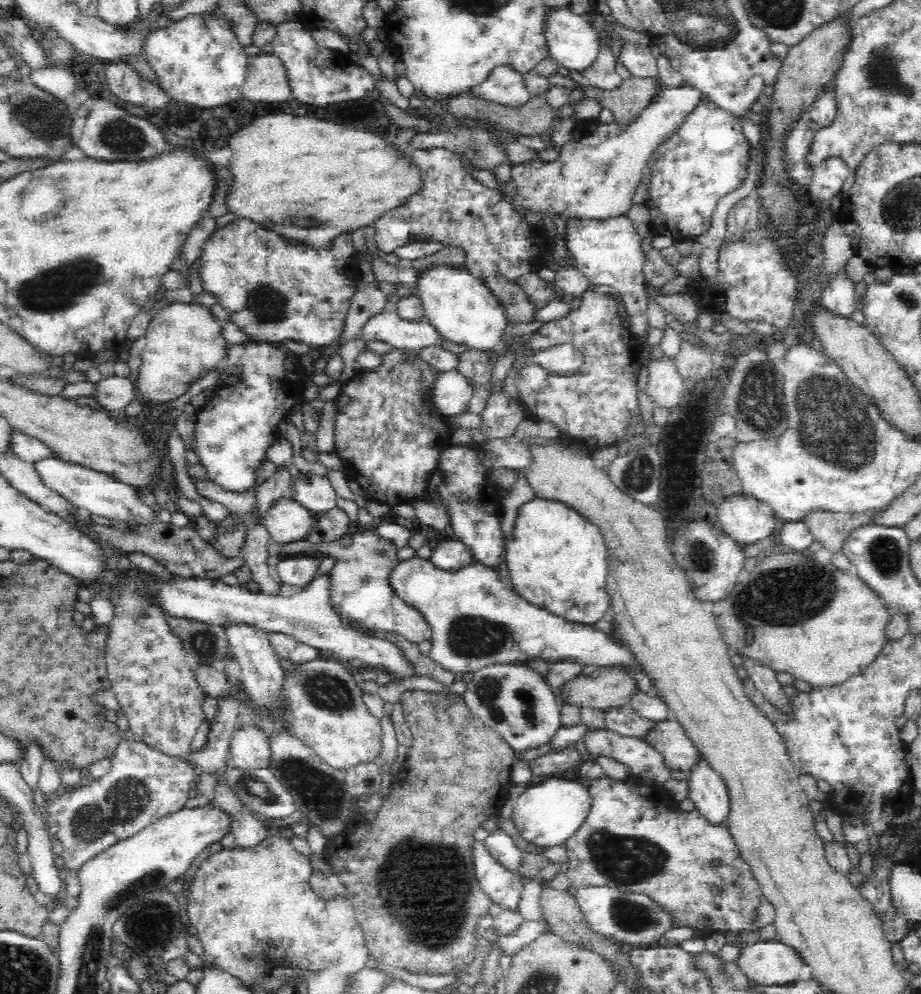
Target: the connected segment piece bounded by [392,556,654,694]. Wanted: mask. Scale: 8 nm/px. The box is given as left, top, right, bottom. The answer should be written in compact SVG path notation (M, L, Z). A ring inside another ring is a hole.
M414 556L400 561L400 564L396 566L392 574L392 586L404 601L423 614L431 630L429 641L431 650L428 656L451 674L474 675L483 668L499 665L528 667L532 662L540 660L552 665L562 662L580 662L586 665L616 666L622 663L635 666L635 674L639 678L642 692L654 693L650 679L642 673L629 650L623 650L621 646L614 643L612 638L608 638L606 633L591 625L567 621L544 607L534 605L514 588L507 588L497 571L481 566L478 562L451 571L441 569L430 559Z

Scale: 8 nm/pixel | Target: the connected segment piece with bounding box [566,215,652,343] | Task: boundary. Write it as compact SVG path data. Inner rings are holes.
M626 215L602 222L574 220L567 223L566 245L576 260L576 268L590 286L608 290L617 299L623 299L628 315L632 317L632 334L635 334L638 343L646 342L652 330L647 316L647 297L644 293L648 282L643 271L645 252L642 250L642 239L634 222Z

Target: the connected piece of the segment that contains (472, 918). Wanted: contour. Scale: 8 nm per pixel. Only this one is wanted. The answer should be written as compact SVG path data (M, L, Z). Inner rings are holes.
M408 690L402 694L399 703L406 725L410 727L414 739L408 750L407 760L400 768L399 773L392 779L390 795L383 800L378 816L369 825L364 822L363 815L356 814L354 821L344 832L328 839L322 857L333 870L335 883L342 882L346 886L345 899L352 903L372 964L386 964L386 966L394 966L396 969L407 970L412 974L424 973L432 976L455 974L456 977L462 978L467 974L468 964L472 964L472 960L474 960L475 947L477 946L476 926L488 912L488 907L492 903L489 896L479 887L479 882L475 877L470 854L471 842L474 840L474 830L502 808L516 791L510 776L515 751L502 739L500 734L485 726L476 716L472 715L460 695L448 696L434 692L422 692L422 690Z

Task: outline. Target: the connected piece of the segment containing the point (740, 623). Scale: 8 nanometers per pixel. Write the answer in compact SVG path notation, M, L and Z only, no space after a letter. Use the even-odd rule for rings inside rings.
M799 551L756 558L756 566L748 578L709 609L729 652L768 667L774 673L786 672L814 688L844 682L870 664L883 648L883 626L891 615L878 595L853 571L841 571L832 563L822 566L812 558Z

